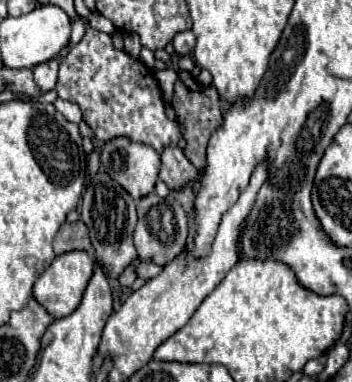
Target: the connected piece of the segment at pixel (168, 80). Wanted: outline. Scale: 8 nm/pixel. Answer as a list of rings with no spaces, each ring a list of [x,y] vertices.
[[[157,70],[157,80],[161,84],[161,90],[163,90],[163,98],[167,104],[173,106],[173,86],[175,86],[175,80],[177,80],[177,74],[175,70]]]

